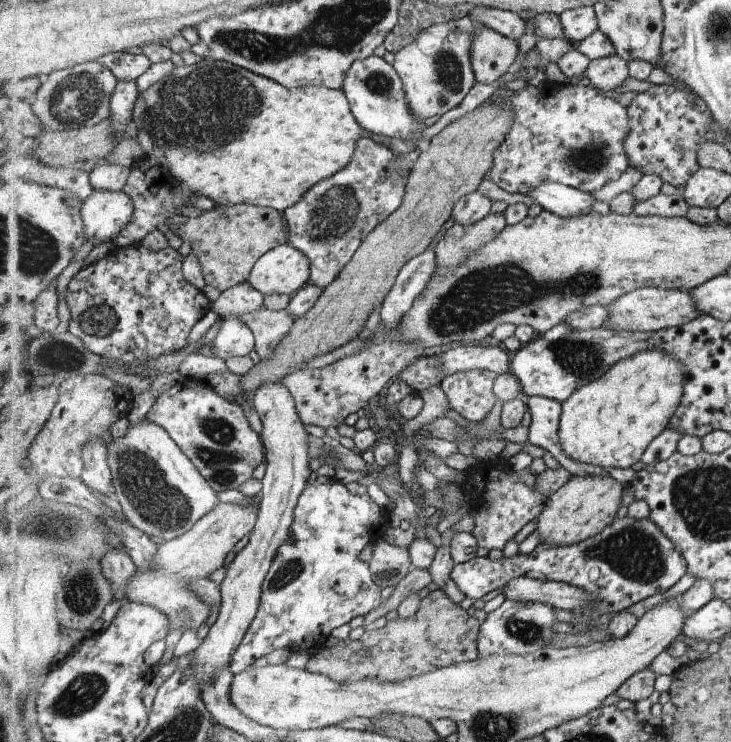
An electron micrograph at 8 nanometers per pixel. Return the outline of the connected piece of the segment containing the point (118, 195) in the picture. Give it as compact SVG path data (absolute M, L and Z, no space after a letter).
M93 190L82 208L87 239L95 246L113 242L131 224L135 212L135 202L127 192Z

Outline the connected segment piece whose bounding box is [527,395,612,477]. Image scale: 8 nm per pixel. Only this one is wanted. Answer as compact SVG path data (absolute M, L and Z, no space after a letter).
M535 396L528 398L531 414L527 442L548 451L560 464L573 475L580 477L608 476L610 471L599 466L591 466L571 458L559 434L562 417L562 403L551 398Z

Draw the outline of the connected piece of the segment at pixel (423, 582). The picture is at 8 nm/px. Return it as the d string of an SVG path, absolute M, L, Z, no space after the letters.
M416 568L414 571L410 571L399 584L395 585L395 589L390 597L385 599L385 602L383 602L379 608L375 608L375 610L372 610L367 614L364 618L365 622L363 626L368 629L372 622L375 622L377 618L389 614L391 610L398 610L403 600L405 600L409 594L423 590L423 588L429 586L431 582L434 581L430 569Z

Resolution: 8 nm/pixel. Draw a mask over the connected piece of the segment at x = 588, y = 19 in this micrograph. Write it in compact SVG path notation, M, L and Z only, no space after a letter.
M593 5L569 9L560 14L559 20L565 38L571 42L581 42L600 28Z

